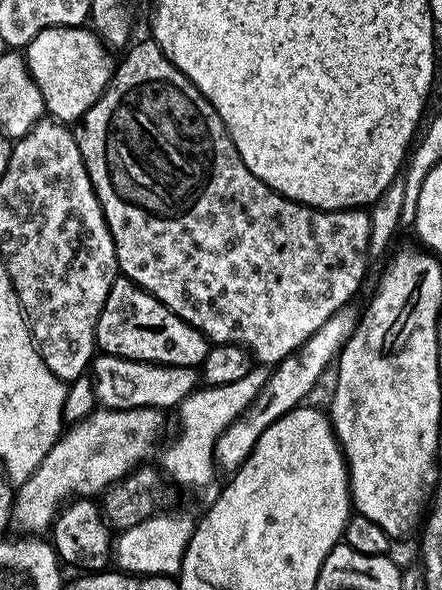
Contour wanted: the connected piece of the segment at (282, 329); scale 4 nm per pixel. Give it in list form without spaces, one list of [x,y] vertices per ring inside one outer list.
[[[146,38],[135,44],[119,60],[105,93],[85,111],[79,121],[81,129],[76,129],[75,132],[79,154],[87,166],[87,174],[91,178],[97,200],[101,203],[101,213],[105,216],[113,239],[120,275],[150,292],[180,320],[185,320],[193,328],[199,329],[214,345],[247,346],[258,365],[276,366],[308,342],[311,334],[315,334],[315,330],[319,330],[319,326],[323,326],[327,318],[346,307],[352,301],[349,299],[360,290],[361,283],[365,280],[365,260],[369,256],[370,213],[365,210],[306,208],[305,205],[296,204],[294,200],[289,200],[267,187],[259,178],[255,178],[255,174],[251,174],[251,170],[247,170],[239,150],[235,150],[235,142],[230,138],[225,123],[219,118],[208,98],[165,57],[157,41]]]

